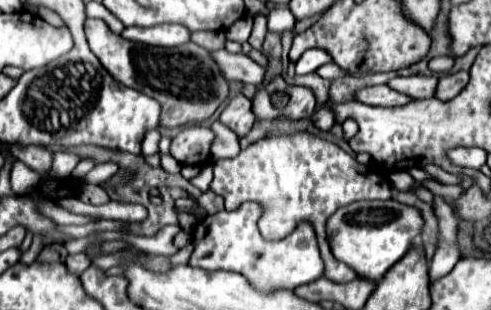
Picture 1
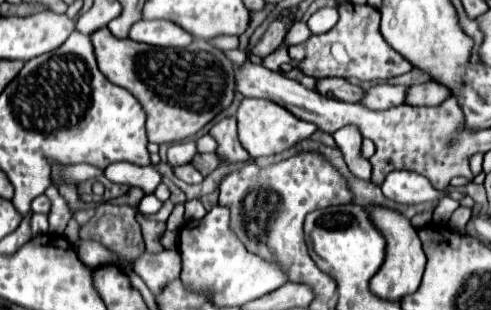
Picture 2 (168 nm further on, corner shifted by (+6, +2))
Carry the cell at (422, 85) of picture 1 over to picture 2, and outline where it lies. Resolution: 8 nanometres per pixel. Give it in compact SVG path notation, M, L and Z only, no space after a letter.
M378 84L366 90L364 100L360 100L360 104L364 104L364 108L368 110L388 110L392 106L400 106L404 104L406 98L406 86L390 86L390 84Z

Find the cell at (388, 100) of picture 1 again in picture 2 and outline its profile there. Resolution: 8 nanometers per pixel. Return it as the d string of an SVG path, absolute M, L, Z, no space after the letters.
M324 78L316 80L316 90L322 92L322 96L342 100L342 102L360 102L364 96L364 90L344 78Z

